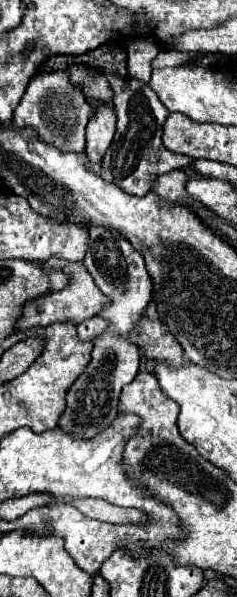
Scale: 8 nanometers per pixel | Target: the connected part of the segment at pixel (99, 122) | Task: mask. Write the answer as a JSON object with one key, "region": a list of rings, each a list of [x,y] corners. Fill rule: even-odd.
{"region":[[[107,105],[97,107],[87,125],[87,149],[85,155],[91,163],[101,163],[115,135],[115,111]]]}

